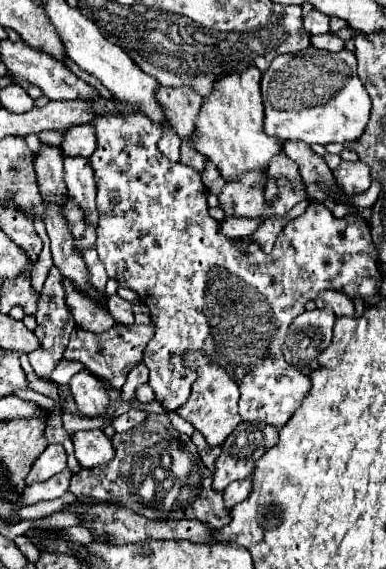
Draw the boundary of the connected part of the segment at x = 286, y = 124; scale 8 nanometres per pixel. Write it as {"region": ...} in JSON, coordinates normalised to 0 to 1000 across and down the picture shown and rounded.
{"region":[[[798,91],[720,98],[679,130],[674,158],[684,176],[684,232],[731,250],[777,246],[793,253],[845,257],[855,250],[927,246],[959,207],[959,172],[922,134],[922,105],[902,91],[886,91],[886,102],[839,95],[824,98],[824,105],[798,98]]]}

